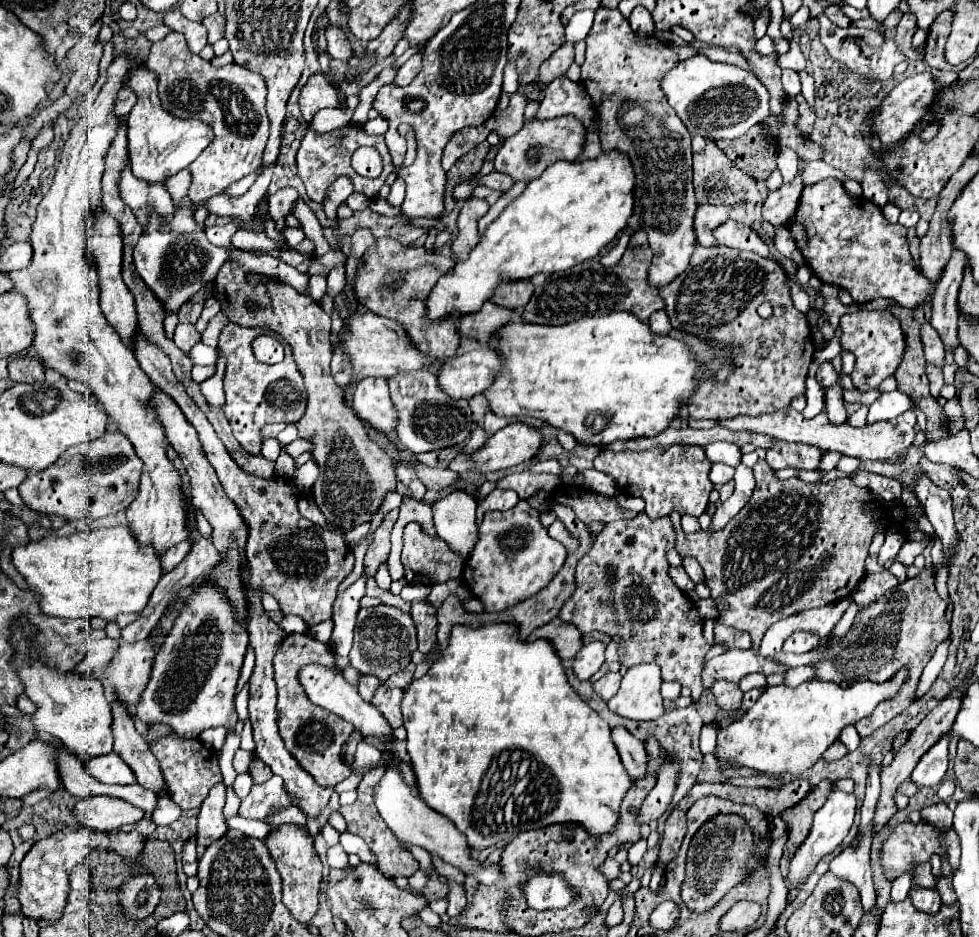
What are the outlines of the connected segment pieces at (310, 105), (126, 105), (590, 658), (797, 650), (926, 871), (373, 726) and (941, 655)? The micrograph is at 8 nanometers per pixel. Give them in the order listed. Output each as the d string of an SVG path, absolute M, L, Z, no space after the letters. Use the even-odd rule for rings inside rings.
M312 74L308 82L300 90L298 106L302 110L304 120L312 120L316 110L320 108L336 108L338 106L338 96L332 84L322 76L322 74Z
M130 88L122 90L122 96L118 96L118 104L116 104L116 112L118 112L118 116L126 116L126 114L134 108L136 100L138 100L138 96L136 96L134 90L130 90Z
M594 640L588 646L584 646L574 660L574 672L578 680L590 680L592 674L596 674L604 664L606 660L604 654L606 654L606 644L600 640Z
M794 632L794 634L784 642L782 652L786 652L786 654L802 654L802 652L812 650L818 642L820 642L820 638L814 636L814 634L808 634L808 632Z
M924 862L924 864L920 864L916 868L916 872L914 872L914 884L916 886L926 886L926 888L934 888L936 886L936 878L934 878L932 868L930 868L928 862Z
M310 664L310 666L302 668L302 672L300 672L300 680L302 680L304 692L306 692L306 696L310 698L310 702L314 702L314 704L318 704L318 706L322 706L322 708L326 708L326 710L330 710L330 712L342 716L346 722L354 724L354 728L356 728L360 734L372 734L376 740L380 740L380 744L384 746L384 748L382 748L382 754L386 756L388 766L396 768L396 770L400 772L402 780L404 780L404 782L410 786L410 790L414 792L414 796L418 796L418 784L416 784L416 778L414 778L414 770L412 770L412 766L410 766L408 762L396 758L396 754L394 754L394 750L392 750L392 748L394 748L394 734L392 734L392 728L390 728L388 720L384 720L384 716L378 712L378 708L370 706L368 702L364 702L364 700L360 698L356 686L348 684L348 682L344 680L344 676L342 676L340 670L334 670L334 668L322 668L322 666Z
M950 635L944 642L942 642L942 644L938 646L936 652L934 653L934 656L924 668L920 677L920 682L916 689L916 699L921 698L925 693L927 693L933 682L938 677L947 658L949 644Z

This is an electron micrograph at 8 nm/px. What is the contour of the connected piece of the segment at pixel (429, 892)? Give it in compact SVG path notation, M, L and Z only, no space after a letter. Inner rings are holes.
M432 879L428 880L428 884L426 884L426 888L424 888L422 892L414 890L409 884L400 889L422 894L422 896L426 896L429 901L437 900L438 898L444 898L449 892L449 887L447 885L441 884L439 881Z

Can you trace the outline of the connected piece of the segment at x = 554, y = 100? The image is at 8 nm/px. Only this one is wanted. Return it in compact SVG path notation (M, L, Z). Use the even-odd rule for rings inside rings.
M558 76L546 86L536 118L556 118L564 114L576 116L588 128L594 116L594 106L580 82L572 82L568 76Z

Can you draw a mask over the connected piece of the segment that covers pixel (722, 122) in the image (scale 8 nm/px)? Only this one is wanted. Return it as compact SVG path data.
M704 54L682 60L674 70L670 70L662 80L662 90L690 134L706 140L744 136L752 126L768 116L766 86L762 86L752 72L732 64L712 62Z

